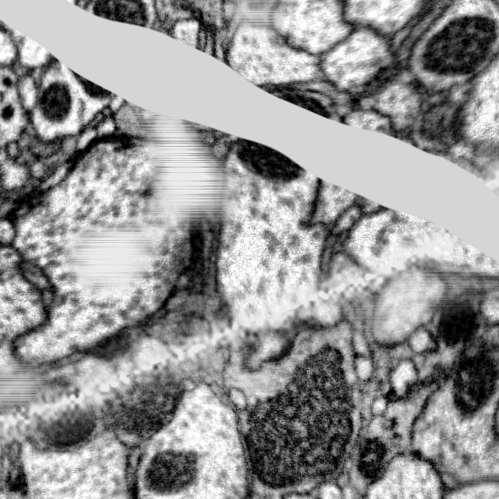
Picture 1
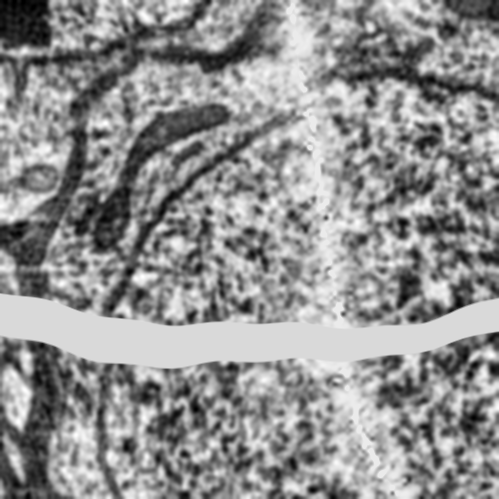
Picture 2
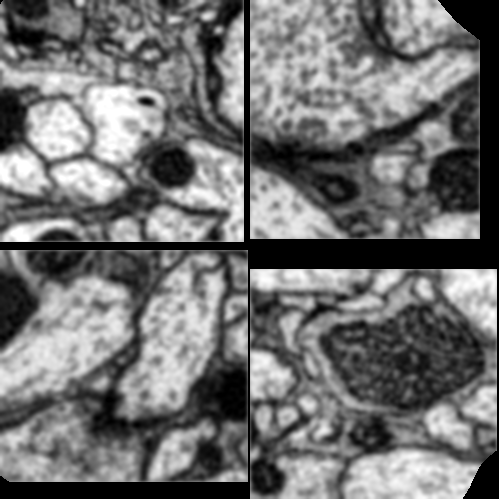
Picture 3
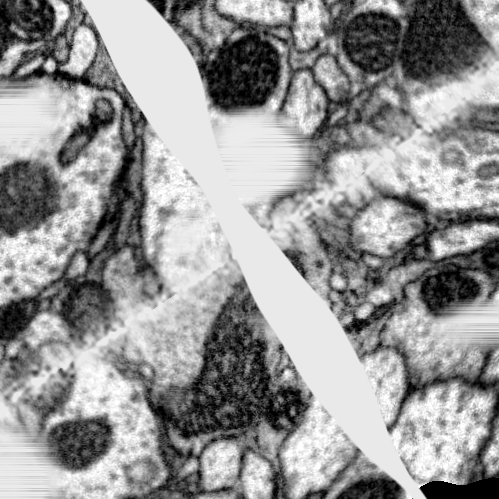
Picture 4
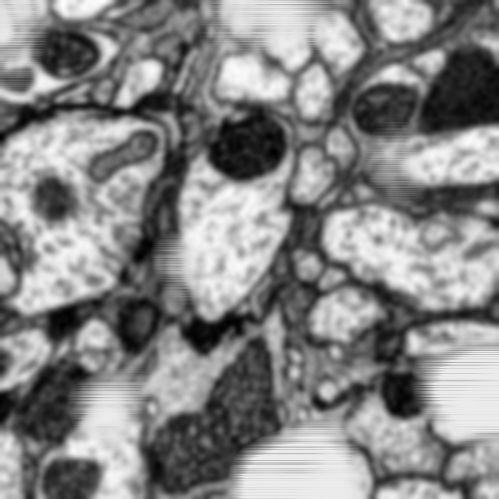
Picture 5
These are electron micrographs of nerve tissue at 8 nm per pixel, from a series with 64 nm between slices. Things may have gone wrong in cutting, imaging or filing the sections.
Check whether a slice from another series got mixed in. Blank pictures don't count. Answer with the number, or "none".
2

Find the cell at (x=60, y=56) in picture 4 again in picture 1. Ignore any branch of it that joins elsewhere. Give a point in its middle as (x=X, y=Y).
(x=129, y=123)

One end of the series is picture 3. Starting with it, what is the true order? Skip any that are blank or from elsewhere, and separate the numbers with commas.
3, 1, 5, 4

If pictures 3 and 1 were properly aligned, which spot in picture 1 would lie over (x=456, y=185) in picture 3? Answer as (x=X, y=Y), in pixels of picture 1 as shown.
(x=155, y=386)

